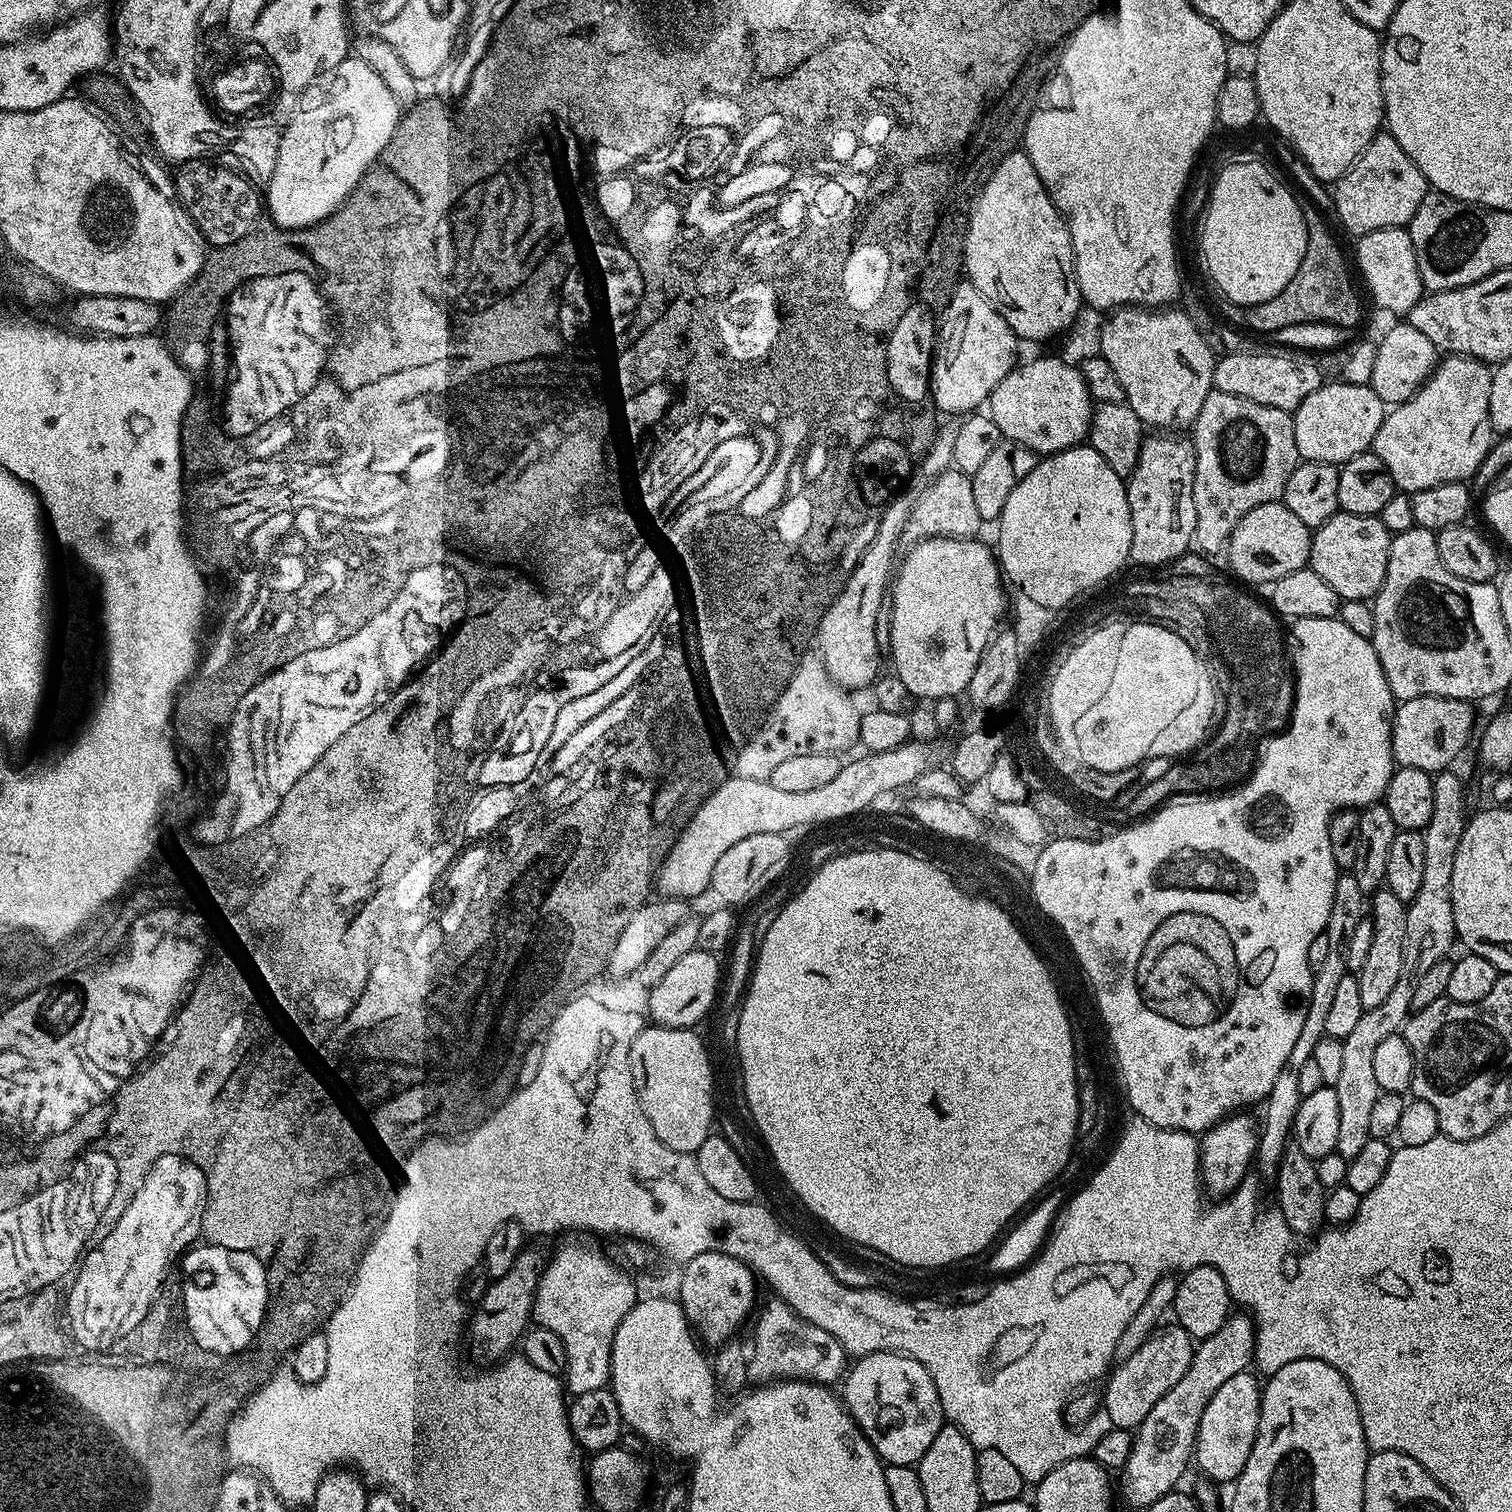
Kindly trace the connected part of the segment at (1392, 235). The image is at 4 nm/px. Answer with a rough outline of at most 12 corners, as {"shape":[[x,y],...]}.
{"shape":[[1407,227],[1359,237],[1372,300],[1403,317],[1425,295]]}

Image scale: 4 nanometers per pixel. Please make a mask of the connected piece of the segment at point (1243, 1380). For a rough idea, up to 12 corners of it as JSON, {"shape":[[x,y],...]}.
{"shape":[[1234,1374],[1202,1410],[1195,1467],[1242,1474],[1258,1434],[1261,1381]]}

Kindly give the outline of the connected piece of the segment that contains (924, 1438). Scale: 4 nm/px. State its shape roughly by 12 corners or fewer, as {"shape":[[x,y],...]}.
{"shape":[[868,1352],[842,1380],[885,1465],[919,1465],[946,1423],[934,1378]]}

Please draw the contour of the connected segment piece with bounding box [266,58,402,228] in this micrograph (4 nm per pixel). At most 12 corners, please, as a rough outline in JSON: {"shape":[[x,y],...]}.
{"shape":[[374,66],[334,68],[267,177],[275,227],[310,228],[379,161],[402,105]]}

